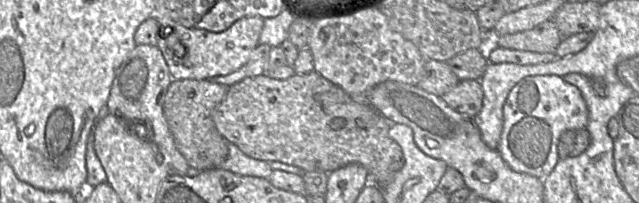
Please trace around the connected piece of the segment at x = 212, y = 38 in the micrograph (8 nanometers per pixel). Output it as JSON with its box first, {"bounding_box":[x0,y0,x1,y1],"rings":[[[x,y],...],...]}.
{"bounding_box":[157,16,264,80],"rings":[[[261,16],[242,17],[222,32],[211,32],[205,29],[186,28],[178,22],[169,25],[165,30],[159,29],[157,47],[161,51],[173,80],[195,79],[205,80],[233,73],[242,67],[259,44],[259,36],[263,28],[264,18]]]}

